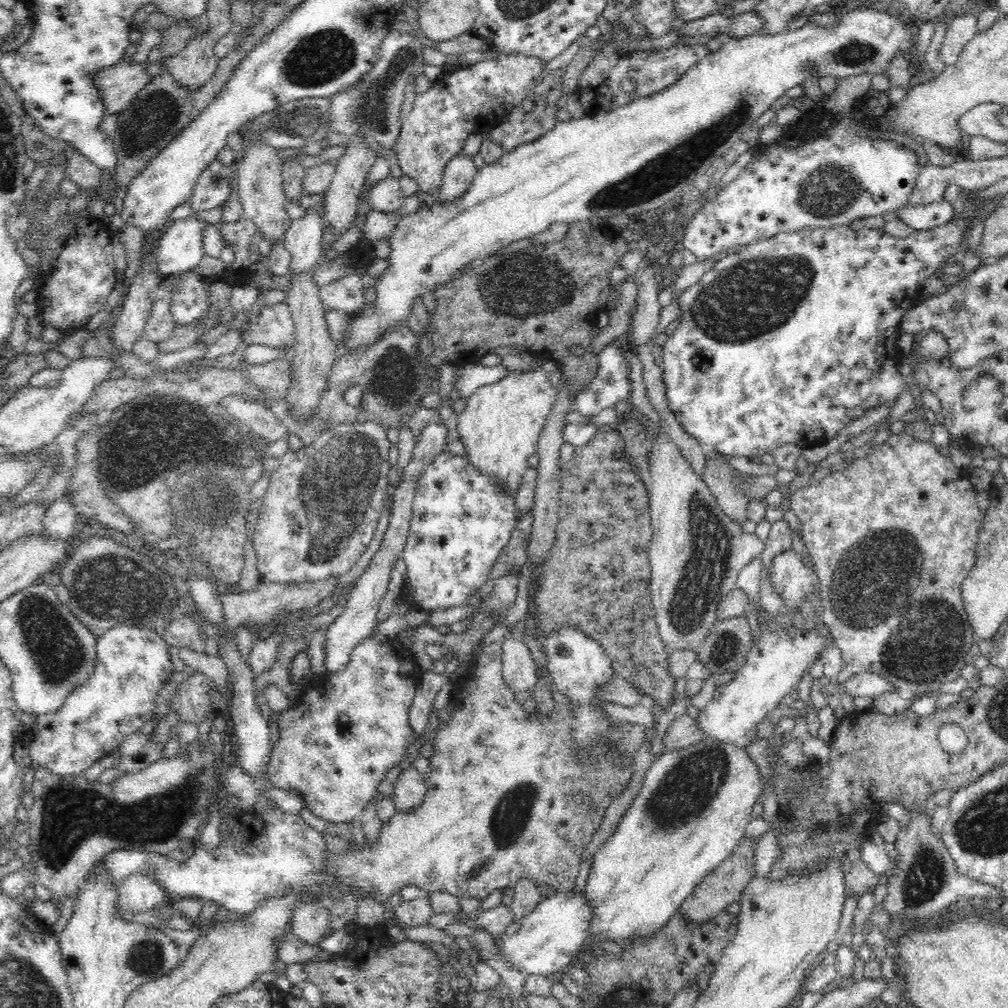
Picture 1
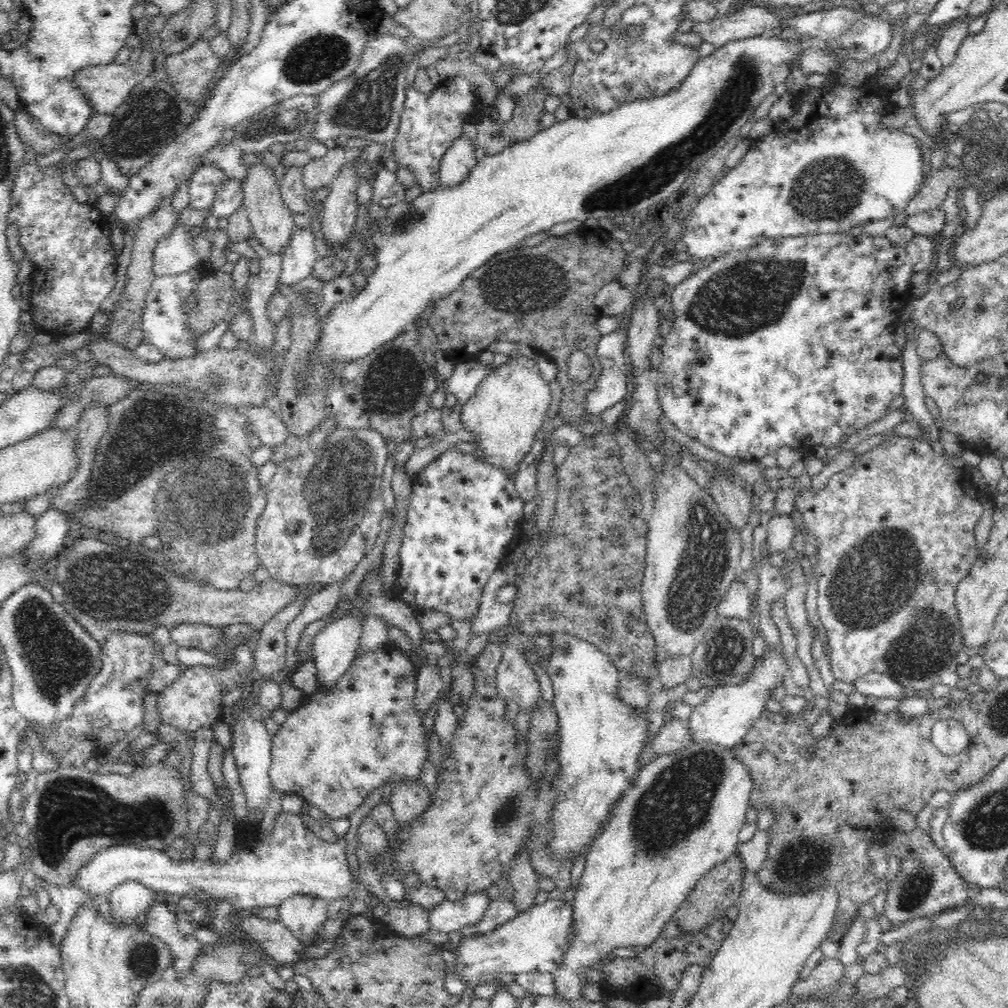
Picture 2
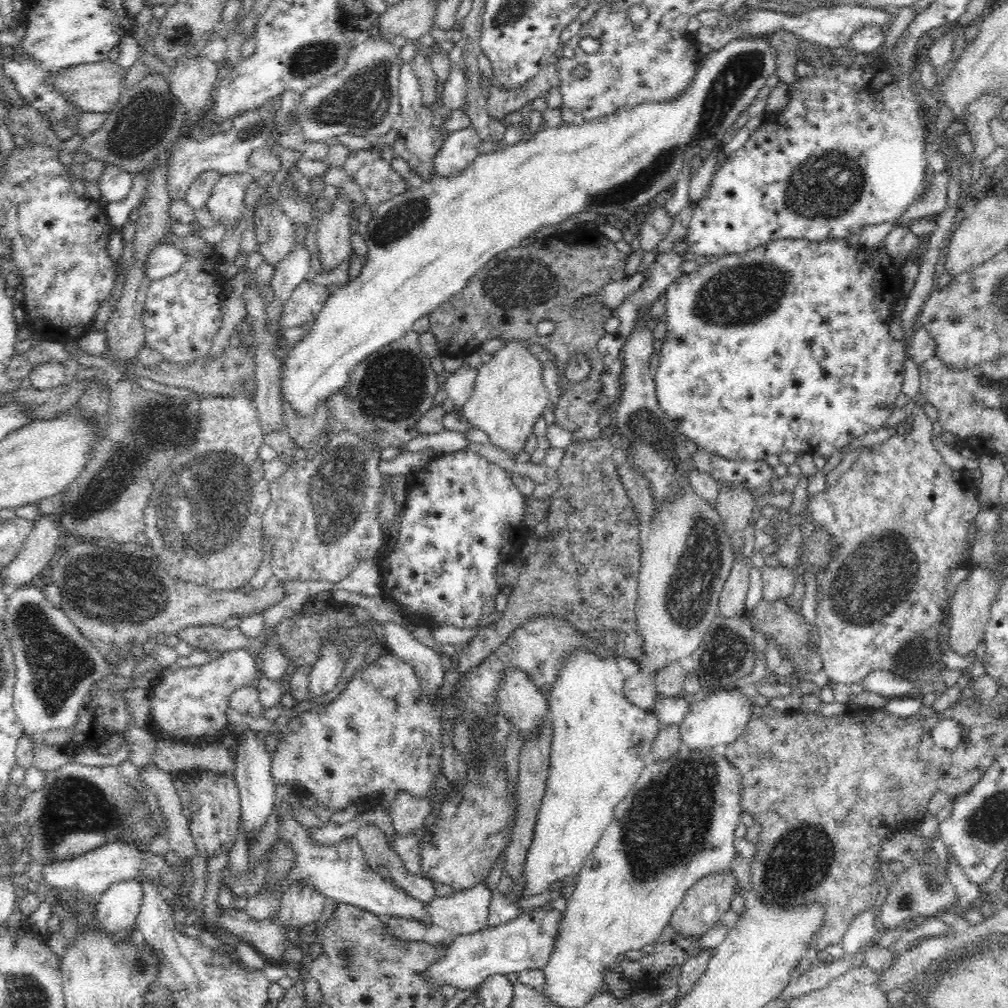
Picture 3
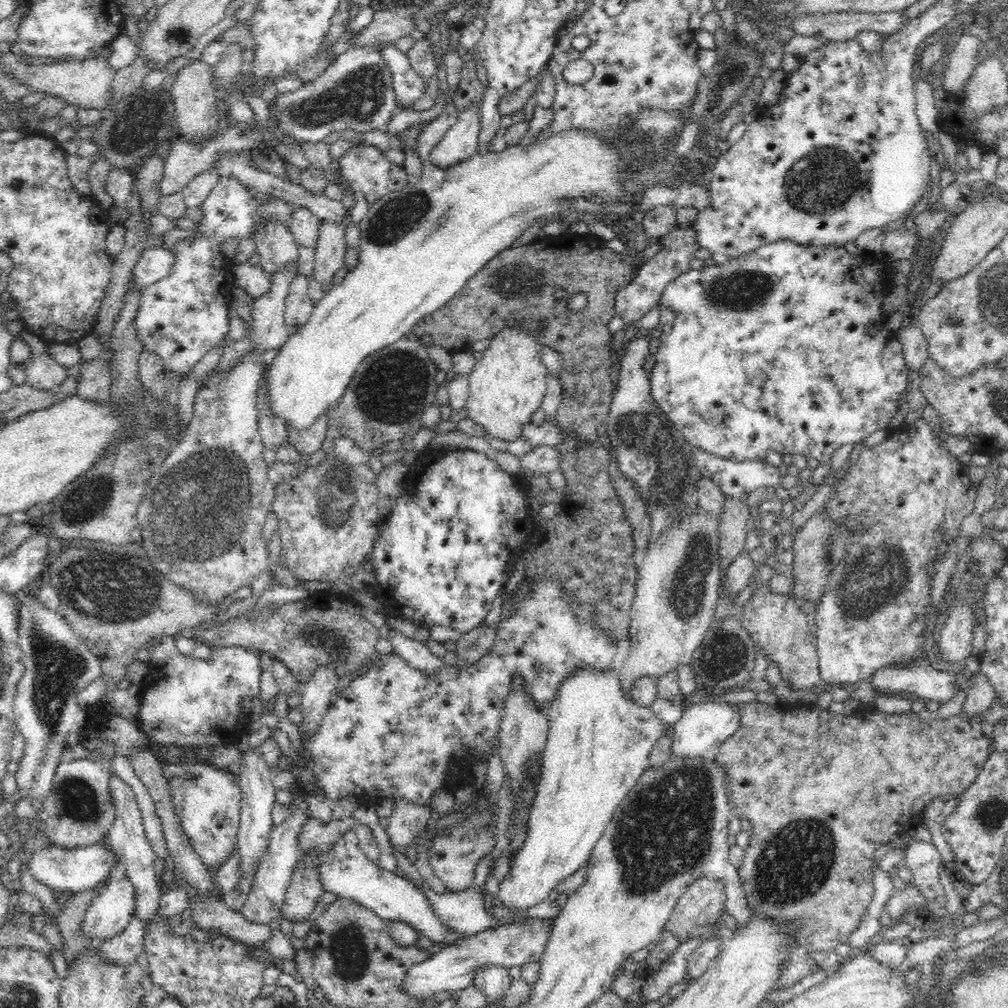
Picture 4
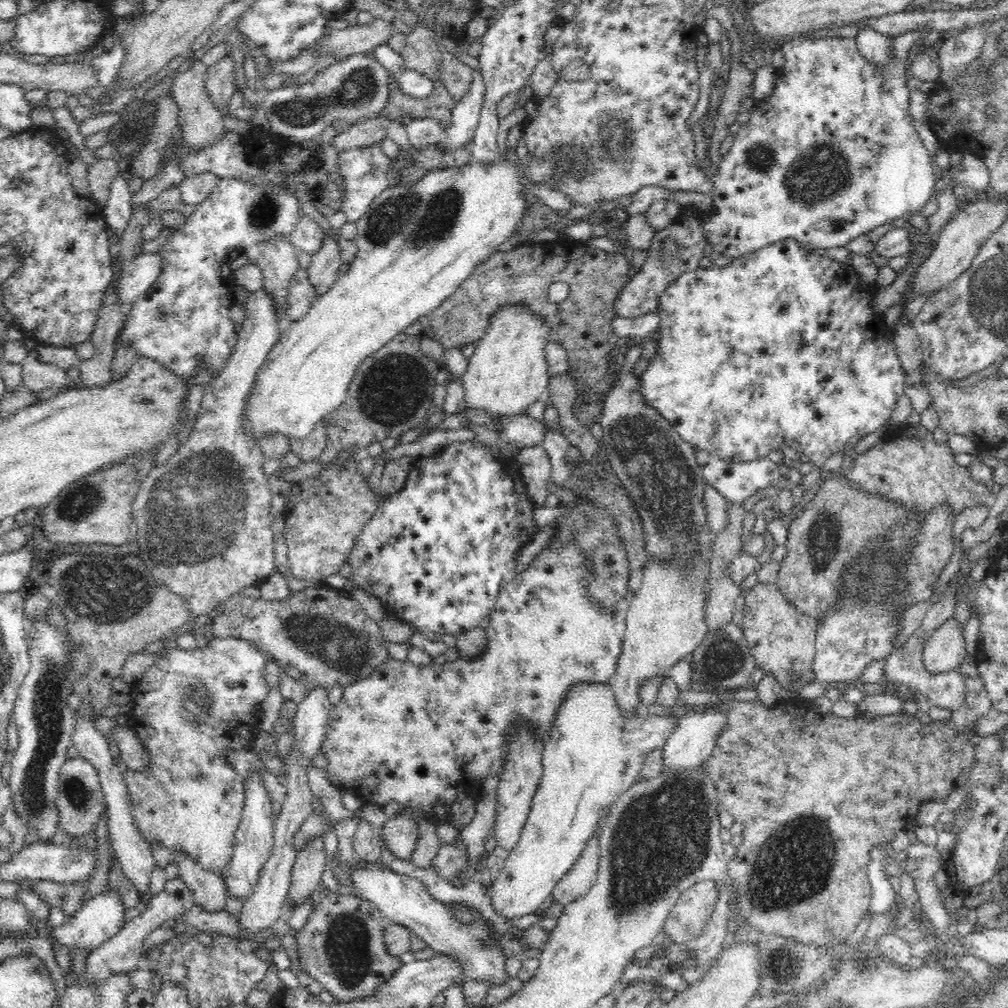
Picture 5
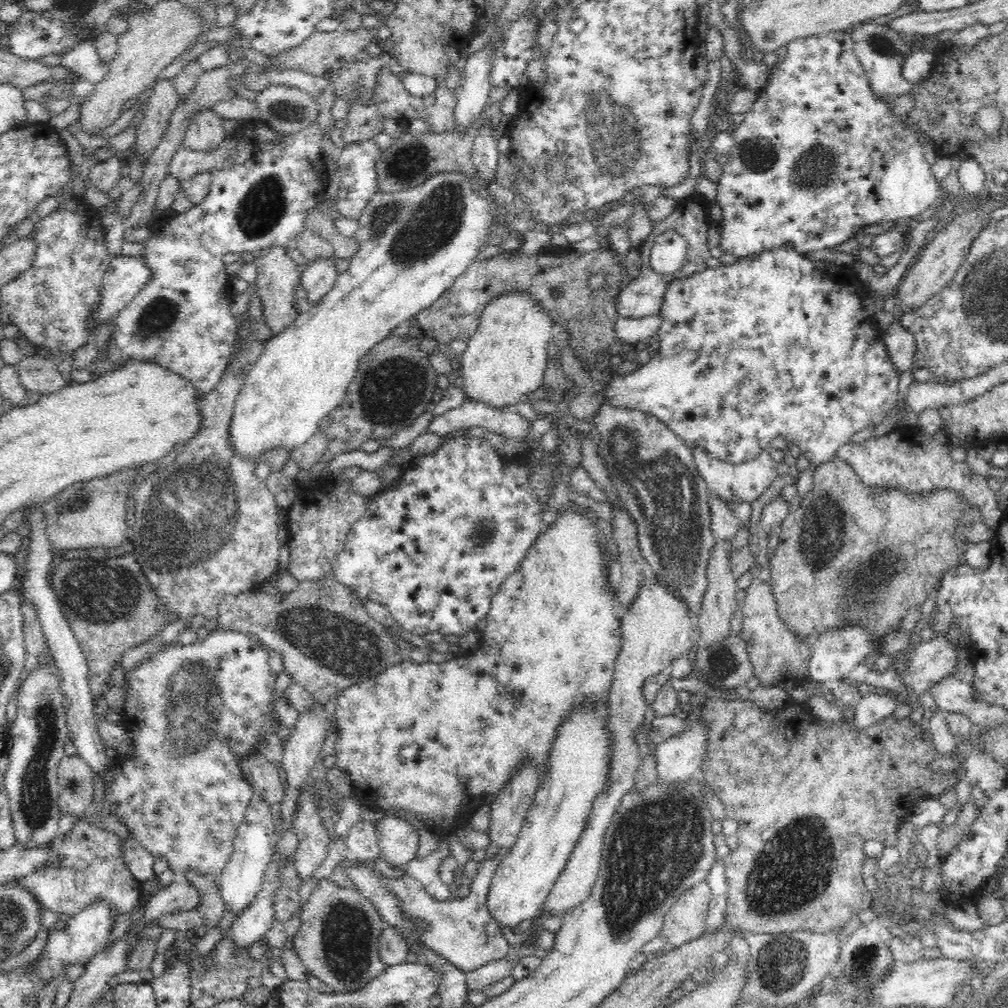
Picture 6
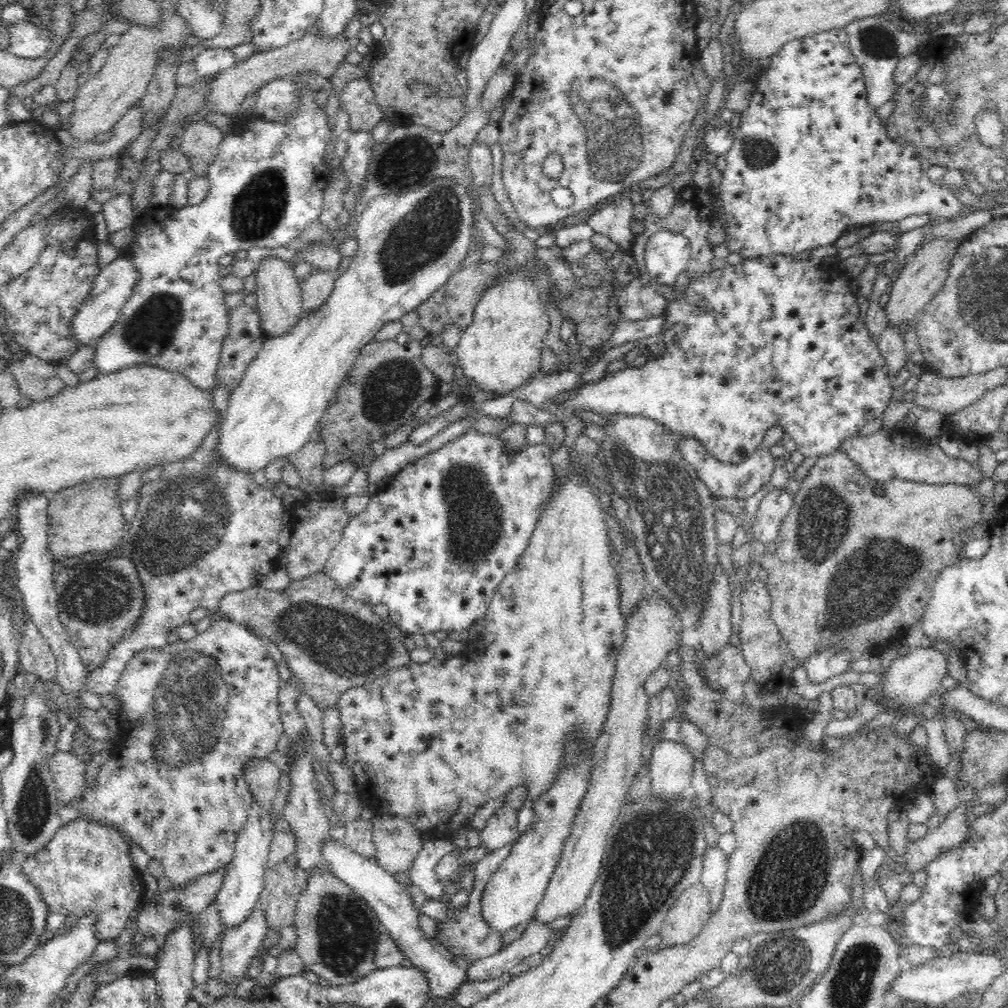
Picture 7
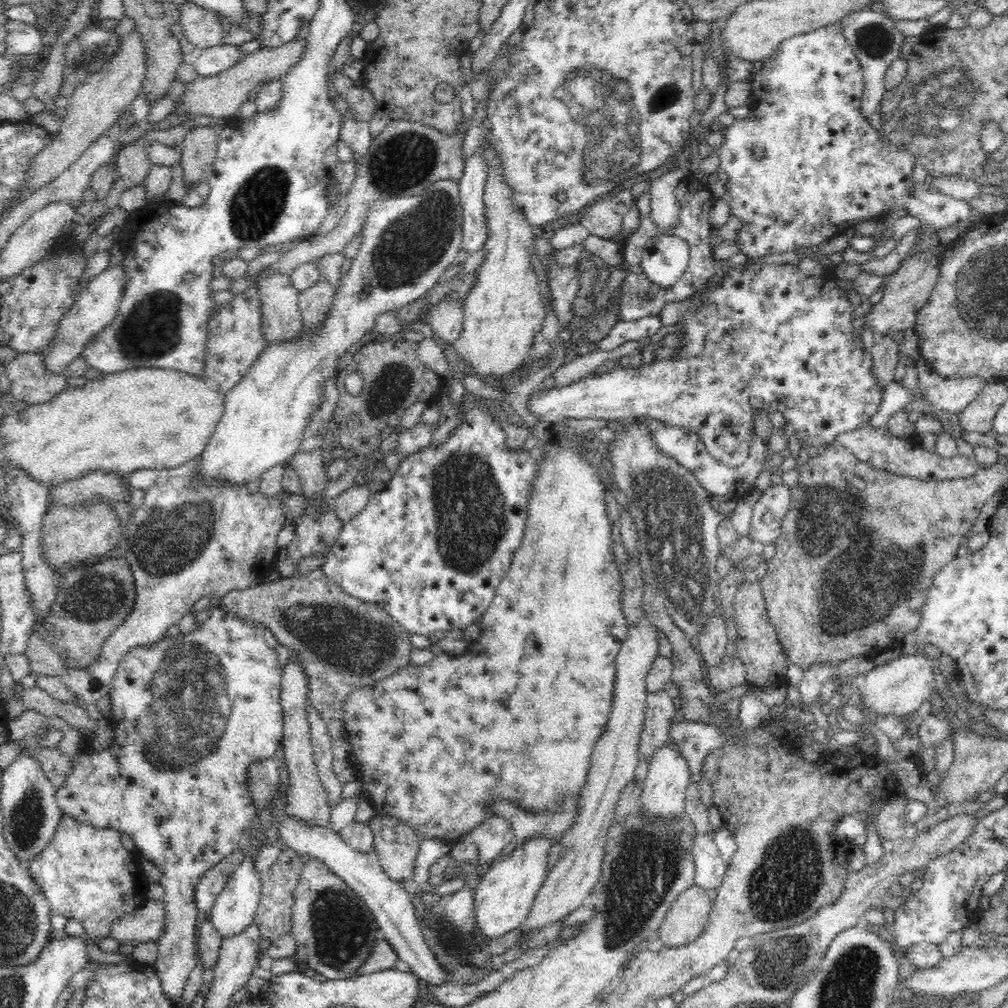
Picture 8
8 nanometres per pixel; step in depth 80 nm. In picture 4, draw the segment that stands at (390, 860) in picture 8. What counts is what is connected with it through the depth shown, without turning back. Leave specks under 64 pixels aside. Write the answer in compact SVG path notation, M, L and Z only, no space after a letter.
M407 800L396 801L384 824L387 839L399 851L408 848L425 832L430 814L428 804L412 804Z

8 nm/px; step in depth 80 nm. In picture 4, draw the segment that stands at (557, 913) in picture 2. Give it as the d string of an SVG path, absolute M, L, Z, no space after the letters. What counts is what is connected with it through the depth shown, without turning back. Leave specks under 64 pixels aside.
M532 918L518 925L514 925L514 923L501 925L498 928L478 932L474 936L462 937L452 944L446 945L430 958L413 964L406 971L403 990L410 998L422 1002L444 990L454 994L467 986L474 986L473 980L484 965L520 969L525 962L539 962L552 927L553 923L547 923L546 918Z

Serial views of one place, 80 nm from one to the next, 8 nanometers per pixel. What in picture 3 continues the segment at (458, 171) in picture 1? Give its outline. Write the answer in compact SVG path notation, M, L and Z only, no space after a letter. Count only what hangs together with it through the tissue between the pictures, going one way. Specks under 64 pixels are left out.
M473 125L450 133L434 157L434 169L442 176L455 175L479 155L480 144L481 139Z

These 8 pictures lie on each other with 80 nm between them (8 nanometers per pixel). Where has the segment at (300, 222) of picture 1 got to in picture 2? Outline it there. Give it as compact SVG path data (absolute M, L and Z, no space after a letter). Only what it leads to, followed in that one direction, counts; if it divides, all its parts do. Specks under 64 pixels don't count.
M309 226L303 229L295 227L292 230L292 238L283 252L280 284L293 286L306 276L313 275L313 268L320 262L314 240L314 233Z

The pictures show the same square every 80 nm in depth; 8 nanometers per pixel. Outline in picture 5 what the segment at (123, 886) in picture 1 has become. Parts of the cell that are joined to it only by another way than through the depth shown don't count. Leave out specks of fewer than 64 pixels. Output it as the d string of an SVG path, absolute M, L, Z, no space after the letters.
M117 890L103 892L88 899L78 912L71 915L71 919L66 920L59 927L50 928L49 931L60 946L66 946L69 954L74 950L85 950L91 953L94 949L100 948L102 943L110 940L121 929L125 910Z

